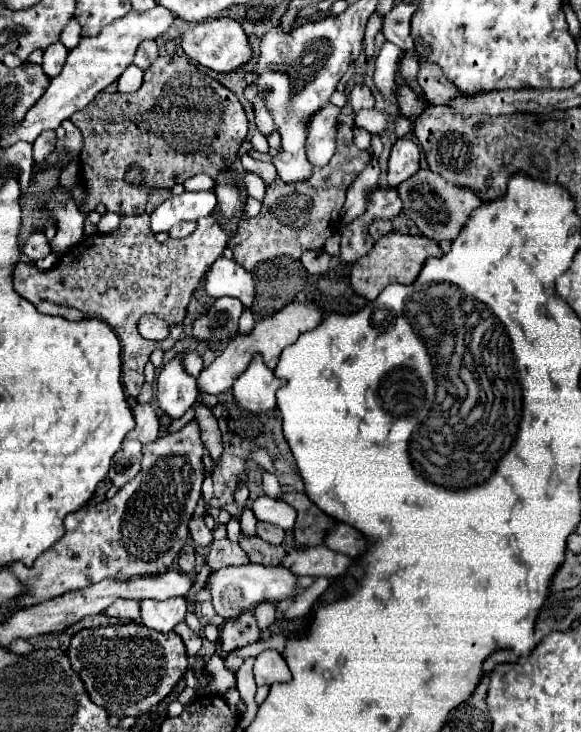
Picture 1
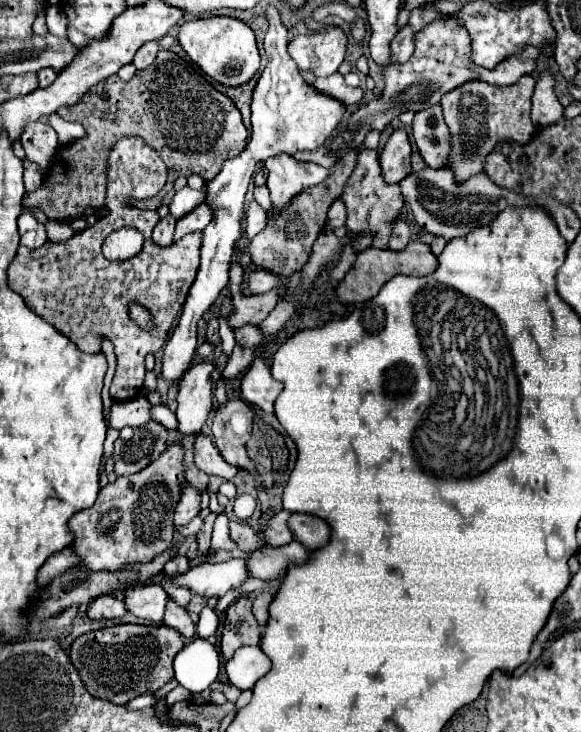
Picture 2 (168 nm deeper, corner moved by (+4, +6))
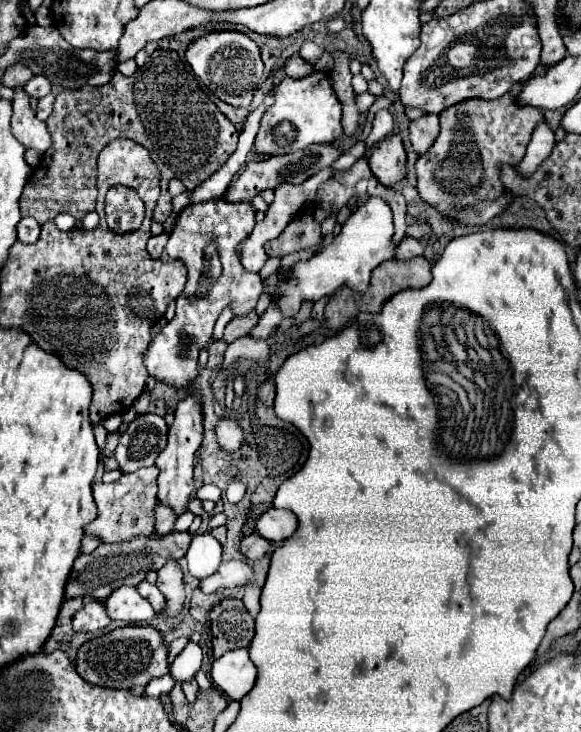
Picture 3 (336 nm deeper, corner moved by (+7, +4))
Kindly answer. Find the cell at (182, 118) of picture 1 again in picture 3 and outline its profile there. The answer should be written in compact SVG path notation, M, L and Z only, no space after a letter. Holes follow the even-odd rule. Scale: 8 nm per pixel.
M173 50L153 52L149 62L145 62L141 68L137 68L137 72L129 78L115 70L111 76L111 82L105 86L99 86L99 88L83 86L81 90L65 90L65 92L57 94L53 112L47 118L47 128L53 136L53 146L43 154L39 166L29 176L29 182L25 184L23 194L21 194L21 214L33 216L39 224L53 220L61 212L69 212L77 220L81 220L87 212L95 210L97 154L113 138L119 138L119 136L131 138L139 144L145 144L145 148L153 154L153 160L157 162L157 166L161 170L161 196L157 200L153 218L157 222L163 222L171 214L171 196L167 192L169 180L179 178L187 186L187 190L193 190L203 180L213 176L227 162L227 158L237 148L237 136L239 136L239 130L201 90L189 64L181 62L177 52L173 52Z

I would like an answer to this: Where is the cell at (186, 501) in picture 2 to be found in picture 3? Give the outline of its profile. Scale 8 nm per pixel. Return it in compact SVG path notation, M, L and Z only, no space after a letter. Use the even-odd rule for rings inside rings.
M189 390L187 398L177 402L175 408L175 420L169 426L169 442L167 448L159 454L155 464L159 466L159 500L169 506L175 514L183 514L189 506L191 496L195 494L193 486L193 458L197 448L203 440L203 400L197 390Z

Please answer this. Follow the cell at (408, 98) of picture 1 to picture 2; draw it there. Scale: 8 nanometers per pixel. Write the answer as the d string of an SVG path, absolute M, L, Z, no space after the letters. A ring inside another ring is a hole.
M442 18L442 20L434 20L428 26L424 26L420 32L416 32L414 46L416 46L414 54L410 56L410 60L406 64L394 64L384 70L384 78L394 78L394 80L386 80L384 94L378 100L360 104L360 108L354 114L350 114L348 118L344 118L340 122L340 126L336 128L336 132L332 132L328 136L328 140L318 150L296 152L294 158L298 162L312 162L312 164L318 164L324 168L332 168L346 152L362 146L366 132L370 132L372 128L382 130L398 114L402 114L406 110L424 110L434 104L440 104L440 98L444 94L448 94L452 88L458 88L460 84L466 84L472 80L482 80L482 82L488 82L494 86L510 86L516 80L520 80L522 76L532 74L536 70L536 62L540 58L540 50L530 46L518 54L508 56L492 70L476 66L470 60L472 38L466 32L466 28L460 24L460 20L456 20L456 18Z

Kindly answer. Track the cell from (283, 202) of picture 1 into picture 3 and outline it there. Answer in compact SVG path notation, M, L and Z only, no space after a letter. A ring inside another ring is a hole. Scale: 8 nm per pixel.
M303 212L273 240L265 244L265 252L269 258L283 258L285 254L293 254L305 248L315 248L321 244L321 224L313 218L313 212Z

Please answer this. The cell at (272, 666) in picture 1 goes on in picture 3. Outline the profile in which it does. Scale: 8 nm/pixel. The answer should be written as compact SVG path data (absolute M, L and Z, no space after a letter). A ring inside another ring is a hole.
M247 648L225 652L221 658L213 660L211 680L231 700L241 700L253 688L255 678L257 668L249 658Z

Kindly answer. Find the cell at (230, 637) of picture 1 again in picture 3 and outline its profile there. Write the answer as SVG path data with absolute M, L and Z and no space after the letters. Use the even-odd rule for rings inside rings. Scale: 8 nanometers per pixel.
M225 598L219 602L211 614L211 632L213 632L213 656L221 658L229 650L247 648L255 636L255 620L245 610L243 600Z

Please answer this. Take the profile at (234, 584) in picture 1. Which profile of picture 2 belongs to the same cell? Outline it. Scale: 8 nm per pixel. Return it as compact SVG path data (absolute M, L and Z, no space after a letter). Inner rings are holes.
M232 558L220 564L200 564L190 568L184 576L172 578L180 586L188 586L190 590L210 598L224 596L230 588L240 586L248 578L248 570L244 568L244 558Z

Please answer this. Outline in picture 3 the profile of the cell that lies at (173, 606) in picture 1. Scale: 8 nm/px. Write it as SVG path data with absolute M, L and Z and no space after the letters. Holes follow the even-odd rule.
M121 586L117 588L107 600L105 606L109 610L109 616L113 620L125 620L125 622L149 622L155 616L155 610L151 604L141 598L137 588Z

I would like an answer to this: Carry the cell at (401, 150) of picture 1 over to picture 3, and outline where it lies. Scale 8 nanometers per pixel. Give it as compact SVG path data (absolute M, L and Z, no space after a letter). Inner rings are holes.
M389 134L385 140L381 140L373 154L369 156L371 172L377 176L377 180L383 186L393 186L405 178L407 158L403 150L403 140L399 134Z

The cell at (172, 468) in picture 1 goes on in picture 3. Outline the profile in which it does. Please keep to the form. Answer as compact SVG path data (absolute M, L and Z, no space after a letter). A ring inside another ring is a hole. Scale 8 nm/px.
M149 466L133 474L123 474L115 484L93 484L97 504L97 518L85 526L85 534L97 538L101 544L129 542L133 538L155 538L155 508L157 508L157 476L159 468Z

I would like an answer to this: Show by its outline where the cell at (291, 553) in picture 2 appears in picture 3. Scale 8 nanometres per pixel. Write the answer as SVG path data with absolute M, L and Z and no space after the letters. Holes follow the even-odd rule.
M247 558L221 562L219 570L211 574L209 578L201 580L201 590L205 594L213 594L219 588L235 588L235 586L247 586L253 580L253 566Z

